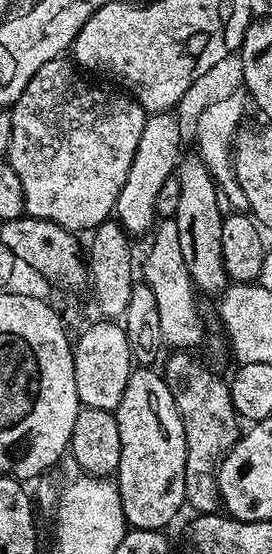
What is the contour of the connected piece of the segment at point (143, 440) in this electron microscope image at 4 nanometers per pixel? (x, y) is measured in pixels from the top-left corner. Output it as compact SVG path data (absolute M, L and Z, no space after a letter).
M138 366L131 371L128 386L124 386L124 394L114 412L116 422L120 426L120 462L116 483L126 522L131 529L165 529L165 524L186 504L184 422L180 418L180 410L176 410L176 402L172 402L172 390L168 390L165 375L161 371L154 371L158 370L150 366Z

